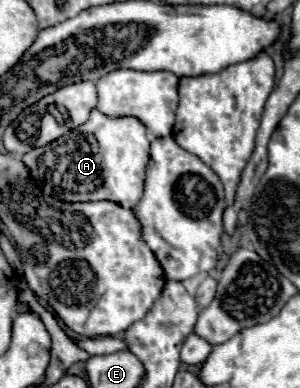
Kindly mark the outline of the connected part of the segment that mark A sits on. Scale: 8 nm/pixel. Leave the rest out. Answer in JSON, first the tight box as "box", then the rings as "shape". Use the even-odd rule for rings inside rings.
{"box":[23,108,149,208],"shape":[[[97,108],[79,128],[23,156],[25,166],[45,194],[65,202],[111,200],[123,208],[133,208],[143,196],[147,160],[149,138],[145,126],[137,118],[109,118]]]}

